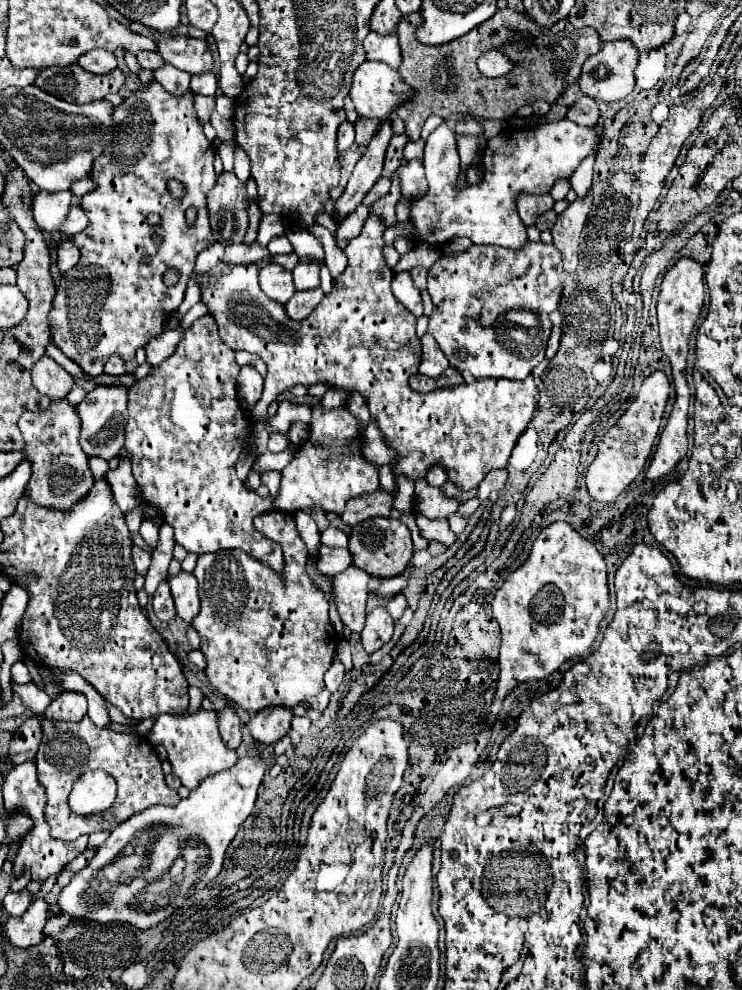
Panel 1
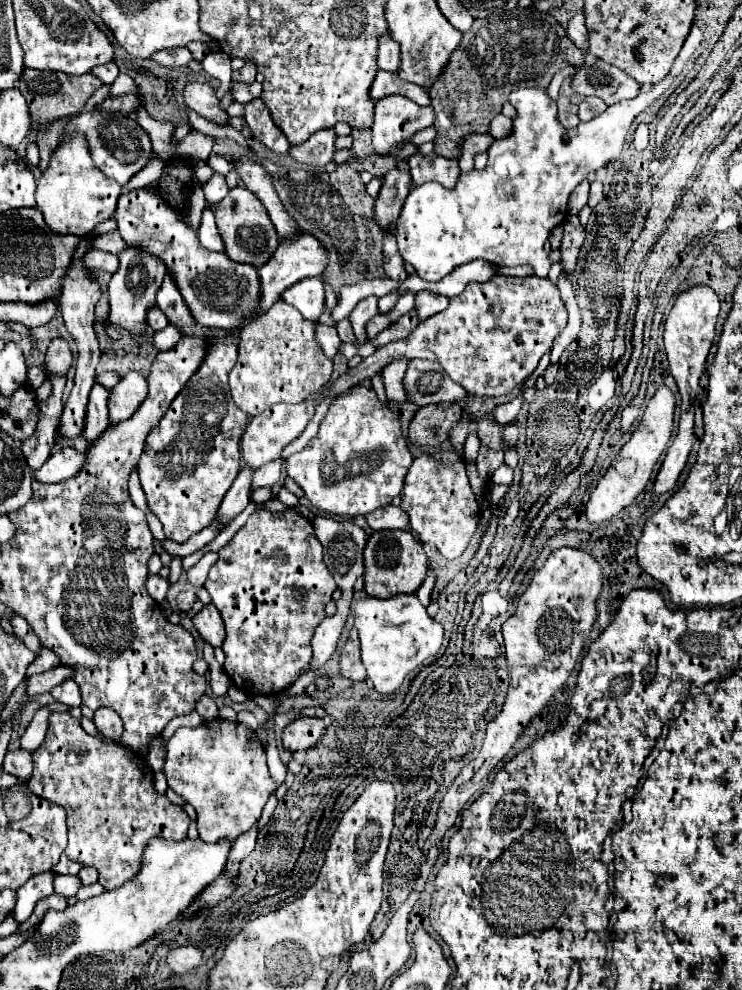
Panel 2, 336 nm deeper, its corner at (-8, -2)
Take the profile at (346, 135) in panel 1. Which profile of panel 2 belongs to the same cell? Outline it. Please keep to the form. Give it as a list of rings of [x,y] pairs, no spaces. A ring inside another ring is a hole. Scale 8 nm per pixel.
[[[324,128],[314,132],[304,144],[292,146],[290,156],[296,162],[312,164],[312,166],[326,166],[332,162],[336,152],[336,132],[334,128]]]

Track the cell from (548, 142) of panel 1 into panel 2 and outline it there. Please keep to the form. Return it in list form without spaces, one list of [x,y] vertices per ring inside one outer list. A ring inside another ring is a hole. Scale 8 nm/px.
[[[674,72],[666,76],[660,84],[654,84],[650,92],[638,94],[634,100],[622,100],[618,104],[608,106],[600,116],[590,122],[578,124],[572,130],[566,130],[556,120],[556,104],[550,100],[546,90],[540,88],[518,88],[510,94],[510,104],[516,108],[518,116],[514,120],[512,134],[494,144],[488,150],[488,163],[484,170],[460,172],[458,184],[452,190],[446,188],[414,188],[400,212],[396,222],[396,240],[398,250],[406,262],[410,262],[416,274],[426,280],[434,282],[444,278],[452,268],[466,264],[474,258],[484,258],[496,266],[530,266],[536,276],[546,278],[550,272],[550,258],[544,252],[544,242],[550,236],[550,230],[564,222],[566,216],[566,202],[572,190],[586,180],[590,172],[608,166],[610,162],[618,160],[622,146],[626,142],[628,128],[638,112],[652,106],[652,102],[670,86]]]

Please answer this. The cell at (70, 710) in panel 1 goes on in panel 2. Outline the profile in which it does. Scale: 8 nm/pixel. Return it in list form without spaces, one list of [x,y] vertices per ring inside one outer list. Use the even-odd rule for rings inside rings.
[[[98,708],[94,712],[94,724],[100,730],[102,736],[110,738],[110,740],[120,740],[122,736],[122,720],[116,712],[112,712],[112,708]]]

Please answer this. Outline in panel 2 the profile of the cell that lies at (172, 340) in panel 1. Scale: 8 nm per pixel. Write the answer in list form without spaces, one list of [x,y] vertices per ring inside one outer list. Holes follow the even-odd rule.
[[[128,372],[110,392],[108,410],[110,410],[110,424],[120,424],[128,420],[138,406],[146,400],[148,384],[140,372]]]

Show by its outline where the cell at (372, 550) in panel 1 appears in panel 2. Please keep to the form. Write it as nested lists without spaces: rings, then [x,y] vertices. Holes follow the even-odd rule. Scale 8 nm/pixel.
[[[380,530],[368,538],[364,548],[364,584],[366,592],[372,598],[390,598],[396,594],[414,594],[422,584],[428,558],[422,548],[422,542],[408,530]]]

